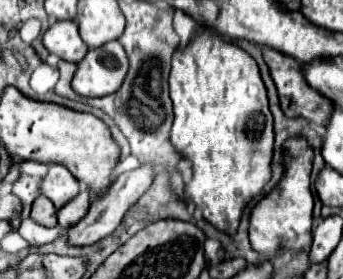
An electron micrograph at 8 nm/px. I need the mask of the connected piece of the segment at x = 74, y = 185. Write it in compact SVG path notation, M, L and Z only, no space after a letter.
M51 164L49 174L41 182L41 194L47 196L59 210L69 200L73 200L73 196L77 196L77 192L81 192L77 178L65 166Z

